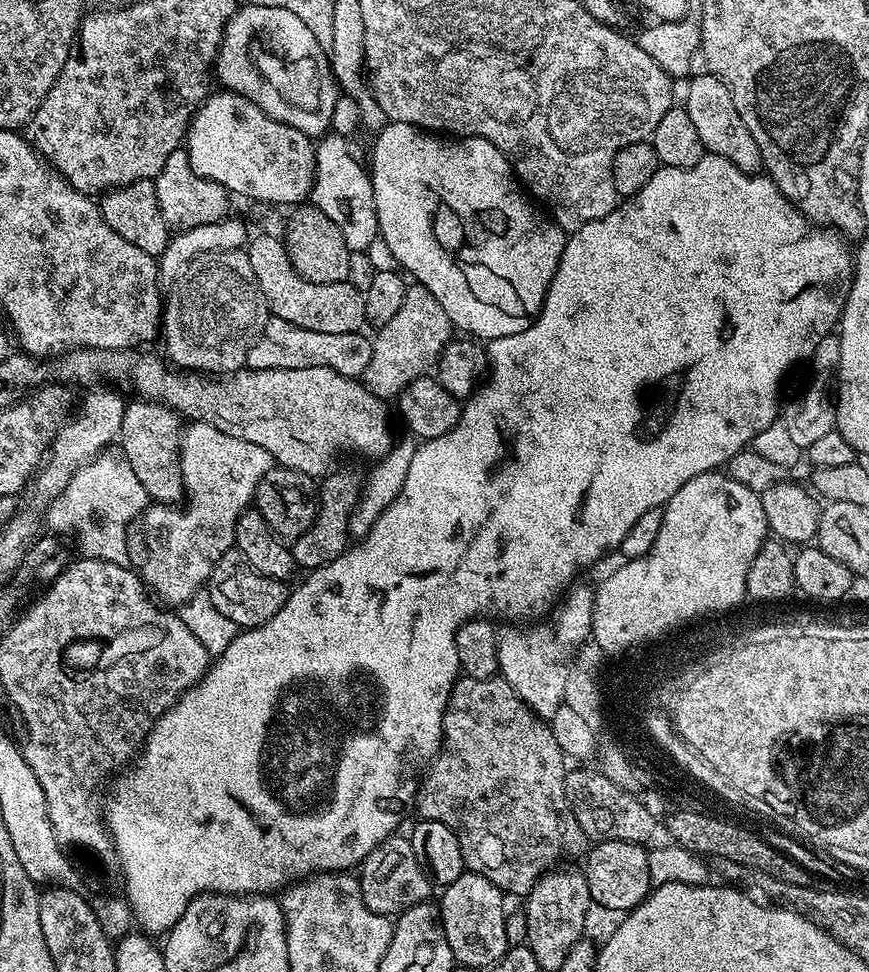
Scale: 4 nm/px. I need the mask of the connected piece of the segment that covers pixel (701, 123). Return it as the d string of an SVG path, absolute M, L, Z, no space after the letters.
M711 74L703 75L693 75L687 81L688 97L682 100L682 107L694 121L694 127L698 129L698 138L702 138L705 153L726 158L726 162L734 162L734 166L738 166L738 170L743 172L759 173L764 163L758 150L758 142L754 142L754 134L746 130L746 122L742 122L742 114L738 114L738 106L734 106L730 90L726 90L726 86L718 77Z

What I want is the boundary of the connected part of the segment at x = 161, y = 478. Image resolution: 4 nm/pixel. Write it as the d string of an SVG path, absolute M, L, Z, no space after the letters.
M139 398L129 399L125 403L118 444L123 448L126 462L130 462L138 482L142 482L146 489L149 501L176 506L185 499L184 479L180 469L181 435L181 417L172 409Z

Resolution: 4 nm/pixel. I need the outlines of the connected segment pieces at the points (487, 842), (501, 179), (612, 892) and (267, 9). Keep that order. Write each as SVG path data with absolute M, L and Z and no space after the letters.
M497 674L490 678L470 678L461 675L452 686L452 692L448 695L448 705L441 718L440 749L431 757L416 790L415 815L421 820L437 820L442 822L442 826L450 826L450 830L454 830L454 838L458 838L458 846L462 846L462 858L467 871L482 874L482 878L490 878L490 882L494 882L494 886L498 886L500 891L509 897L527 897L528 891L536 885L545 872L567 861L564 860L567 856L576 856L580 851L581 855L586 848L586 837L582 826L578 826L578 818L574 818L574 810L570 810L570 802L566 802L564 763L566 763L565 754L558 746L558 742L554 742L551 727L524 705L522 698L514 694L514 690L504 681L503 676Z
M406 122L385 123L384 127L375 133L375 136L376 145L372 148L370 175L374 190L374 206L380 227L379 239L382 244L384 240L389 254L401 264L399 267L409 277L412 275L411 279L415 283L426 286L426 290L430 290L430 294L434 294L434 298L438 298L442 310L446 310L446 318L450 318L453 329L460 331L461 328L464 331L461 333L480 342L487 342L494 338L506 338L510 334L525 332L532 325L533 320L540 315L540 308L544 304L550 282L554 278L554 274L560 271L560 259L566 239L564 229L557 226L551 215L545 214L529 199L516 173L513 172L510 161L502 154L502 150L498 150L498 146L494 146L486 138L481 136L461 136L459 139L445 138L443 135L415 128L413 124Z
M617 840L593 843L586 852L588 861L582 865L593 905L597 909L605 908L608 912L620 912L619 914L627 914L638 907L654 887L650 878L648 854L649 849L644 844L631 844Z
M248 2L245 8L244 5L237 7L224 28L224 37L216 55L214 76L224 83L221 85L227 91L245 96L250 102L257 104L264 115L286 126L294 126L294 130L302 134L319 138L331 129L328 127L336 116L338 85L332 77L329 53L318 46L318 38L310 34L306 22L290 14L290 10L282 10L278 6L258 6L254 2Z

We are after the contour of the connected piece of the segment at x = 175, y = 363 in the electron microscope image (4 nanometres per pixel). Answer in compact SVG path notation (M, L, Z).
M244 248L238 250L222 250L221 252L207 252L191 260L189 264L180 271L179 276L171 281L169 290L166 292L166 299L162 304L162 340L164 336L164 352L169 365L181 370L198 372L201 374L231 374L241 371L246 365L246 354L248 347L260 337L264 330L264 323L270 318L268 304L264 301L262 290L258 286L258 278L254 278L254 266L250 266L250 258Z

